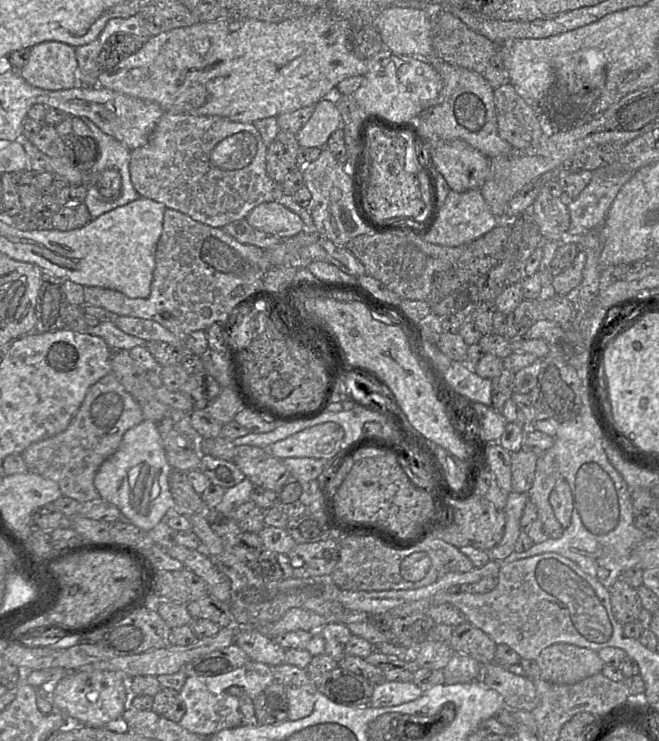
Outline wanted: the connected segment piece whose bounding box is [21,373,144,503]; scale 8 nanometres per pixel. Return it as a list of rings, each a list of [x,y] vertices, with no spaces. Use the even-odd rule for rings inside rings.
[[[109,373],[88,389],[76,415],[63,432],[32,443],[21,456],[28,472],[56,482],[63,496],[75,499],[79,503],[87,502],[99,497],[94,486],[94,477],[101,464],[117,451],[125,432],[143,420],[141,404],[126,391],[113,373]]]

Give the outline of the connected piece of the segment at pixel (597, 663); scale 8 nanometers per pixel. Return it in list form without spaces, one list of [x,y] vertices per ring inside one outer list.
[[[566,643],[545,648],[536,662],[543,680],[562,685],[572,685],[600,673],[605,665],[596,651]]]

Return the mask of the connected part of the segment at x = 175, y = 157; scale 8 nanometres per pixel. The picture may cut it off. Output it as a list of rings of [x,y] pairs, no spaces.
[[[164,112],[148,143],[131,151],[129,172],[142,198],[222,228],[245,219],[258,205],[284,195],[281,185],[266,173],[266,153],[267,146],[251,123]]]

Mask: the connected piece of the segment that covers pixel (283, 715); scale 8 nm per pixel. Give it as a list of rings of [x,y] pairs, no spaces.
[[[273,682],[254,699],[256,723],[259,725],[279,724],[288,718],[286,685]]]

